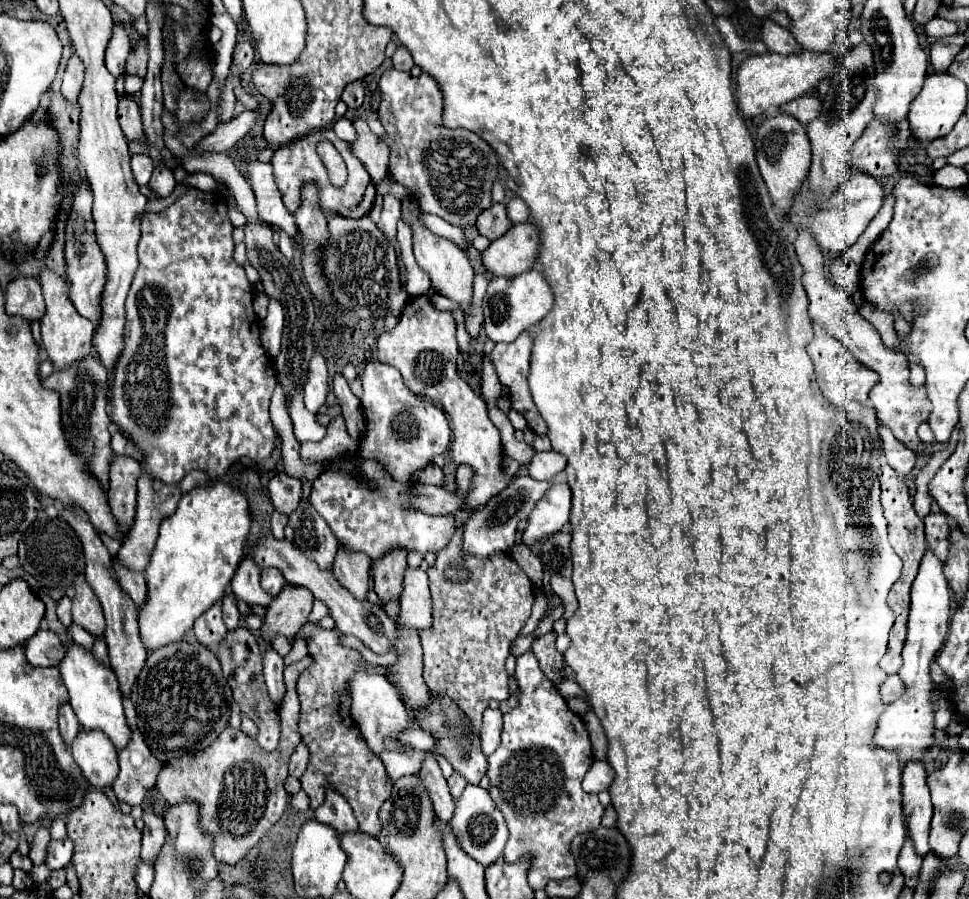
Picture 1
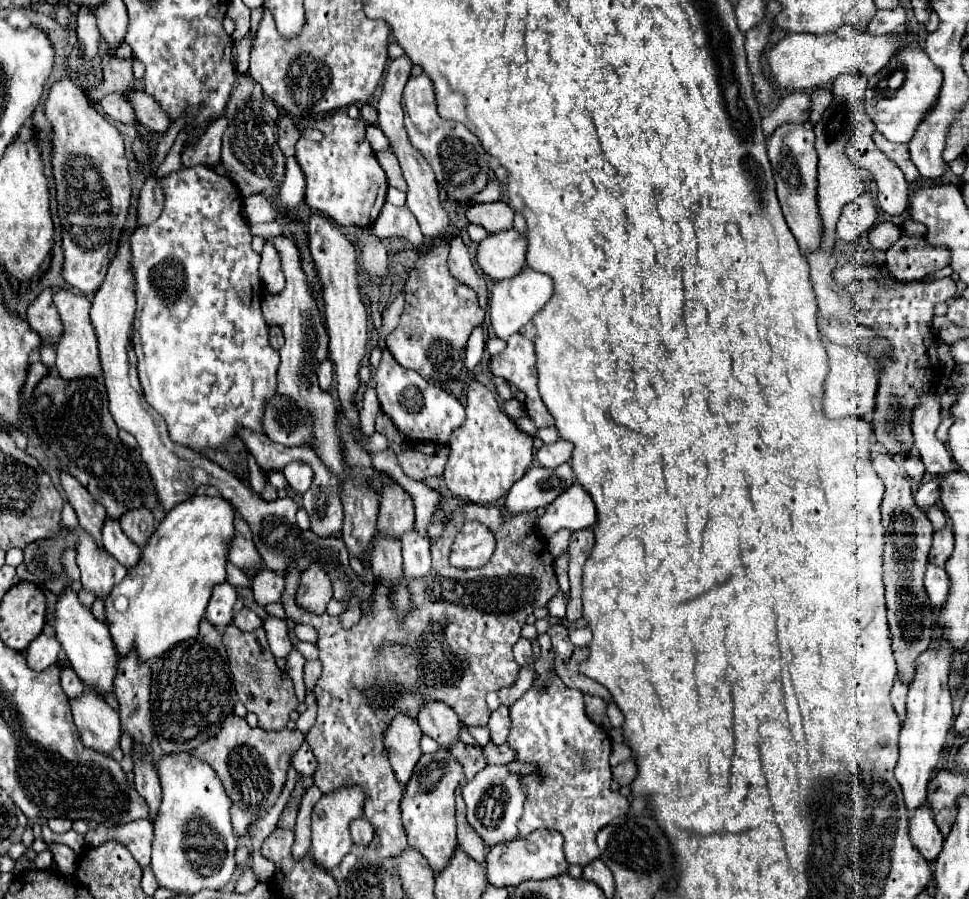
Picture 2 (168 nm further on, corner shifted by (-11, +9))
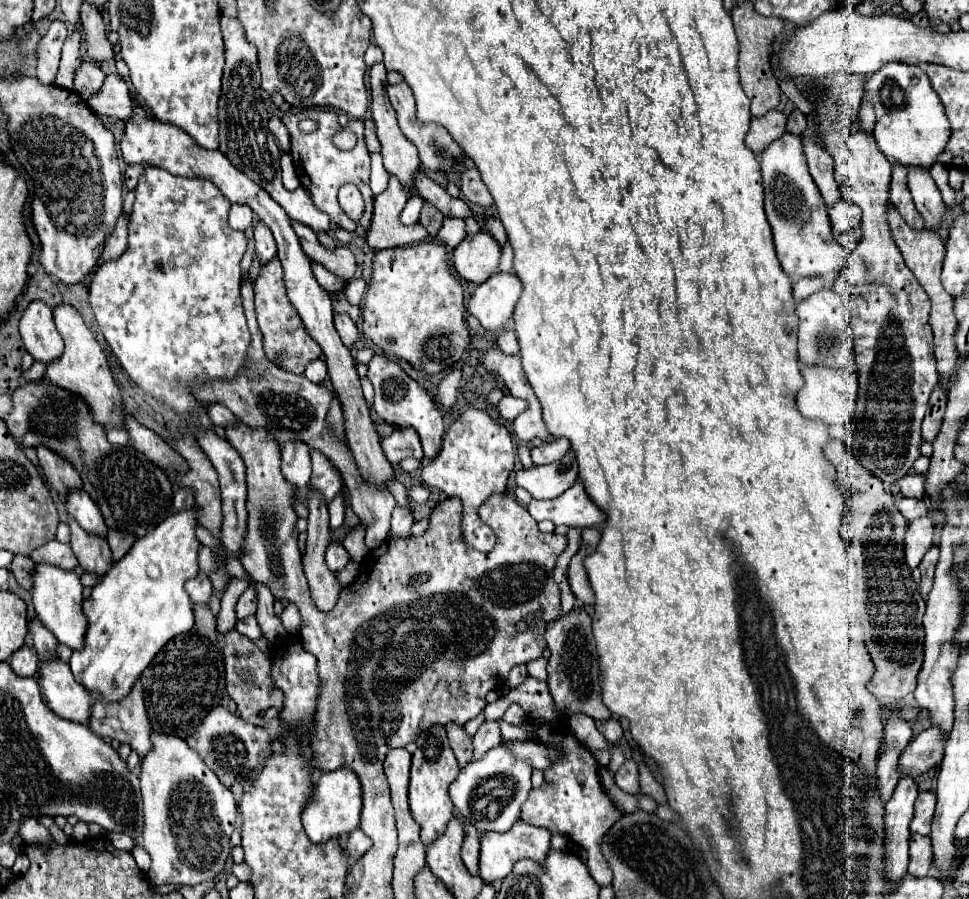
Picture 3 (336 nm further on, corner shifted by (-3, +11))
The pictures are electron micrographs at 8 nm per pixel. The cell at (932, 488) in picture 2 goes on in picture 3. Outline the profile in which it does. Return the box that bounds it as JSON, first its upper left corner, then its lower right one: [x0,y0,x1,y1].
[897,497,927,521]

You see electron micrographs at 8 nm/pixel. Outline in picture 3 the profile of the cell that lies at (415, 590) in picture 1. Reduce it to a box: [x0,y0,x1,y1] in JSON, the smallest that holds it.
[391,507,413,537]

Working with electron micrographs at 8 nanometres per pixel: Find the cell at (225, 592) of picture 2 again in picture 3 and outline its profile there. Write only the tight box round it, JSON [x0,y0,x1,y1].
[185,571,213,605]

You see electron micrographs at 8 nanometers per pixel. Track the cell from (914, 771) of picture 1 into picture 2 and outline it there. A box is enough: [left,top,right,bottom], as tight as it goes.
[909,803,943,861]

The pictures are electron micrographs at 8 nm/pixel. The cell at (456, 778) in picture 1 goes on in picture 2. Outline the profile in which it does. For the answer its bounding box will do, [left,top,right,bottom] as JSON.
[449,743,487,781]

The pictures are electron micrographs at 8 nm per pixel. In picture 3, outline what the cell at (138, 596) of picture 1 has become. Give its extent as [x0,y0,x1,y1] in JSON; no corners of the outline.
[65,493,109,537]

